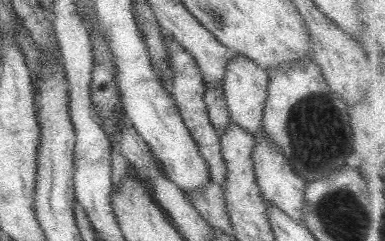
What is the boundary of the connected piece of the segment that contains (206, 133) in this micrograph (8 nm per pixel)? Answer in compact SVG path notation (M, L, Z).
M165 37L164 44L166 44L168 68L171 70L170 97L173 98L173 104L177 107L183 125L187 128L191 138L195 141L198 153L207 163L208 176L222 188L225 167L222 156L220 155L220 144L218 143L219 133L208 122L208 116L205 112L206 108L202 97L206 86L203 82L200 70L195 64L193 57L189 55L183 47L180 47L175 40Z

